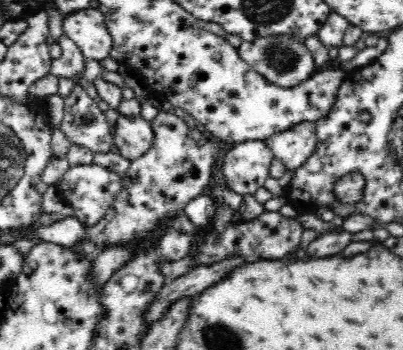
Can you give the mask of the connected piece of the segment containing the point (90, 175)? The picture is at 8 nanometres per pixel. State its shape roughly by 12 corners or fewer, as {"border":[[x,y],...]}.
{"border":[[90,163],[56,185],[73,215],[93,226],[122,190],[122,176]]}

